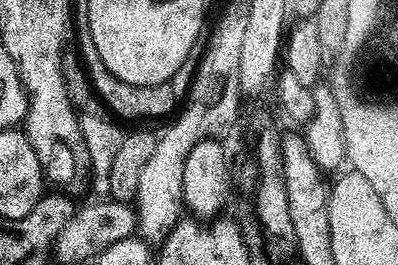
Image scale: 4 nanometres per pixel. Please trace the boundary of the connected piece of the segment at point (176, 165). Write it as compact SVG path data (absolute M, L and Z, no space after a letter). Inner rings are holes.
M170 124L156 143L152 159L148 159L144 171L140 174L140 187L136 202L136 229L141 240L147 243L161 243L176 227L184 213L182 188L184 187L184 163L188 163L188 151L196 143L221 138L218 129L173 129ZM142 232L142 233L141 233ZM155 241L155 242L154 242Z

